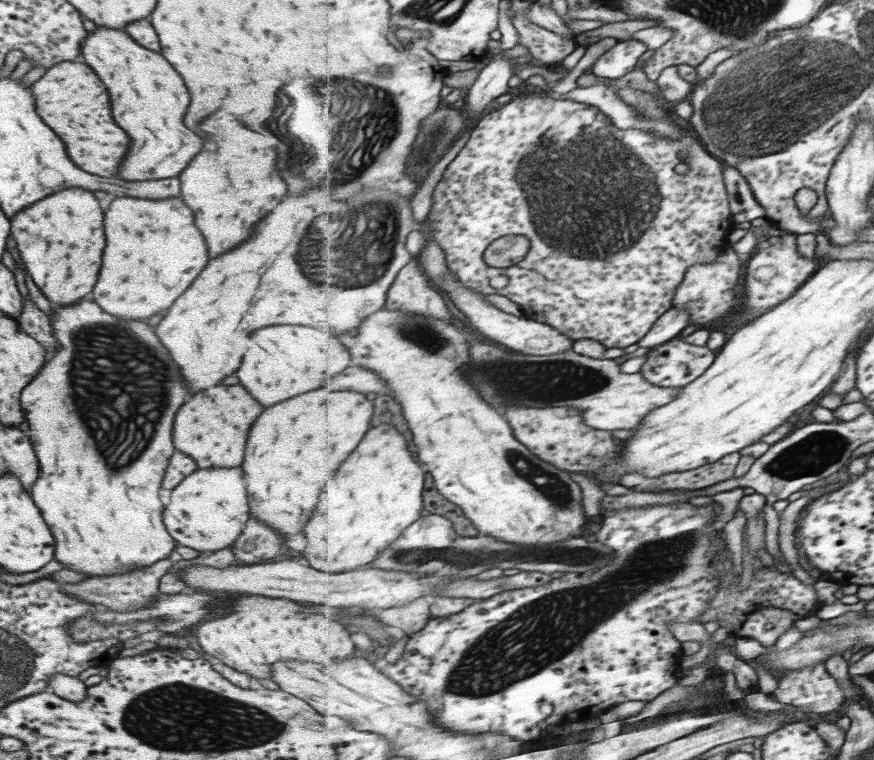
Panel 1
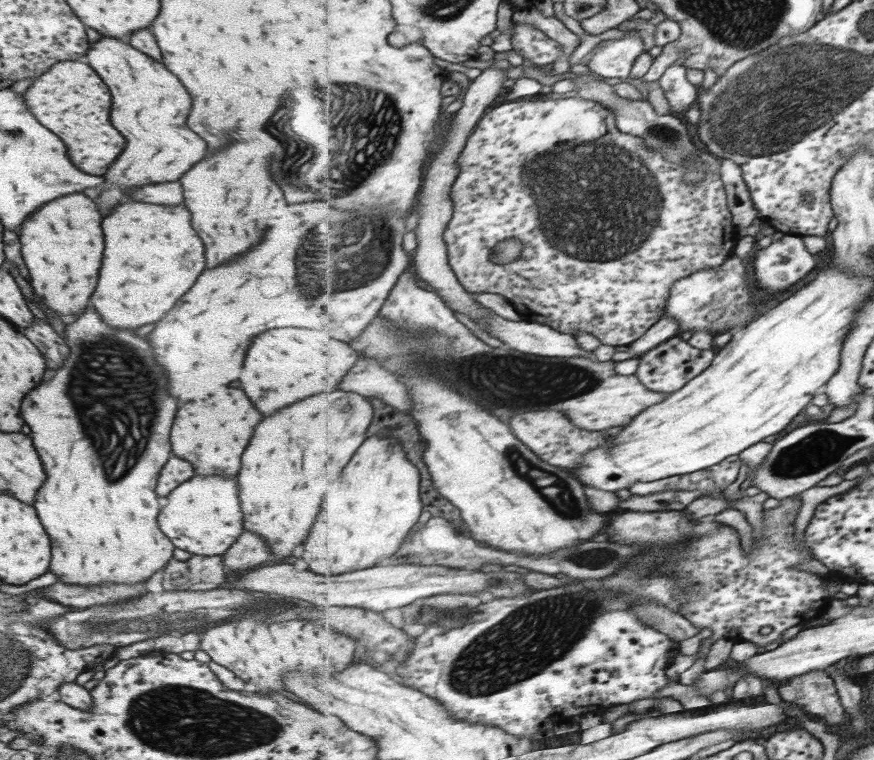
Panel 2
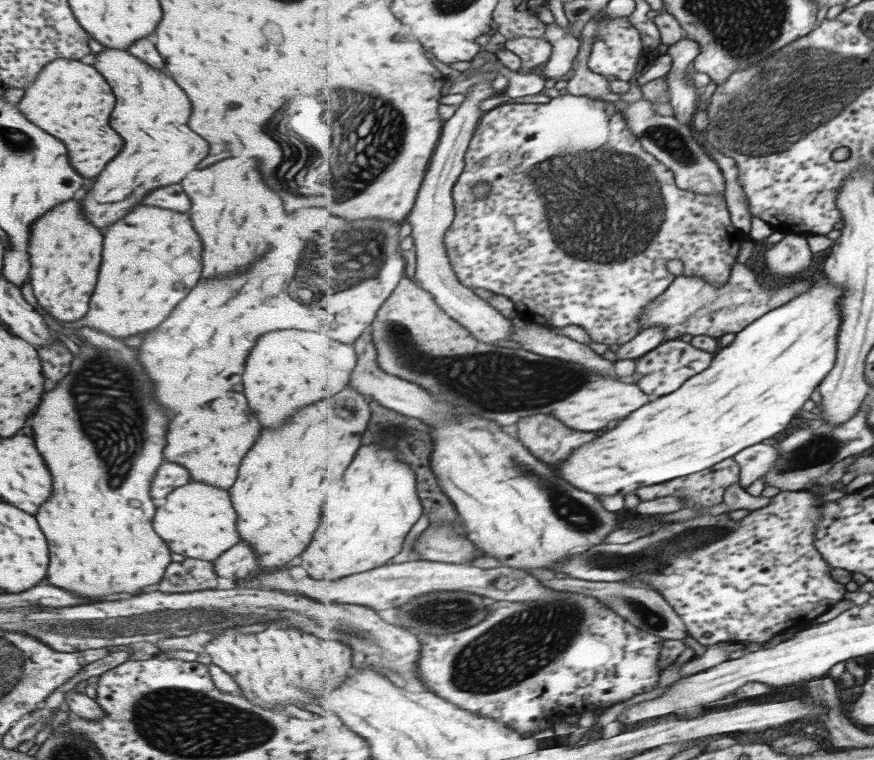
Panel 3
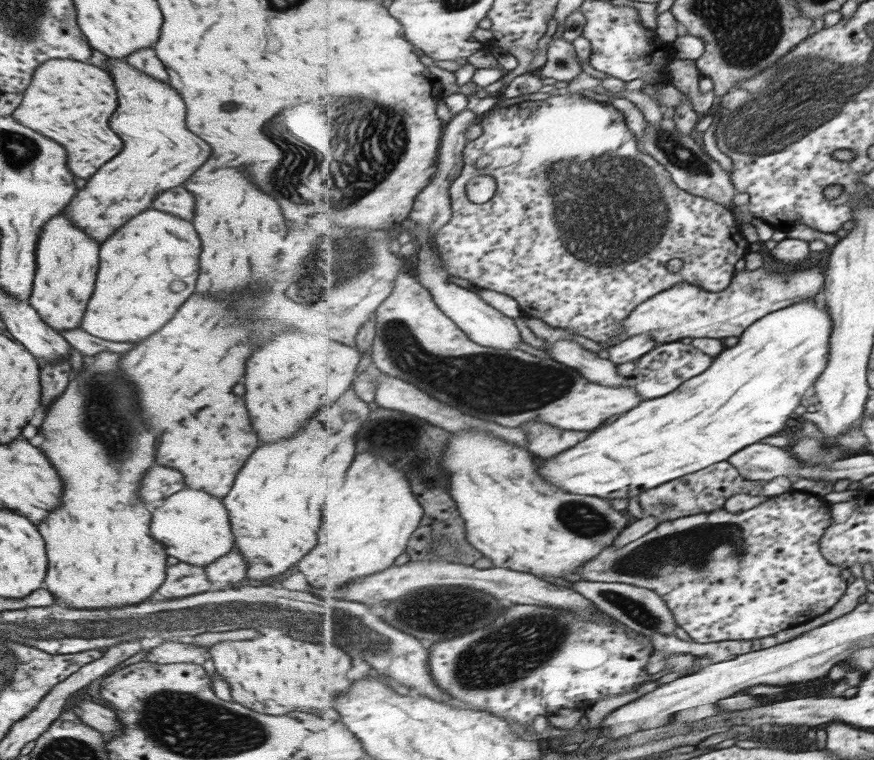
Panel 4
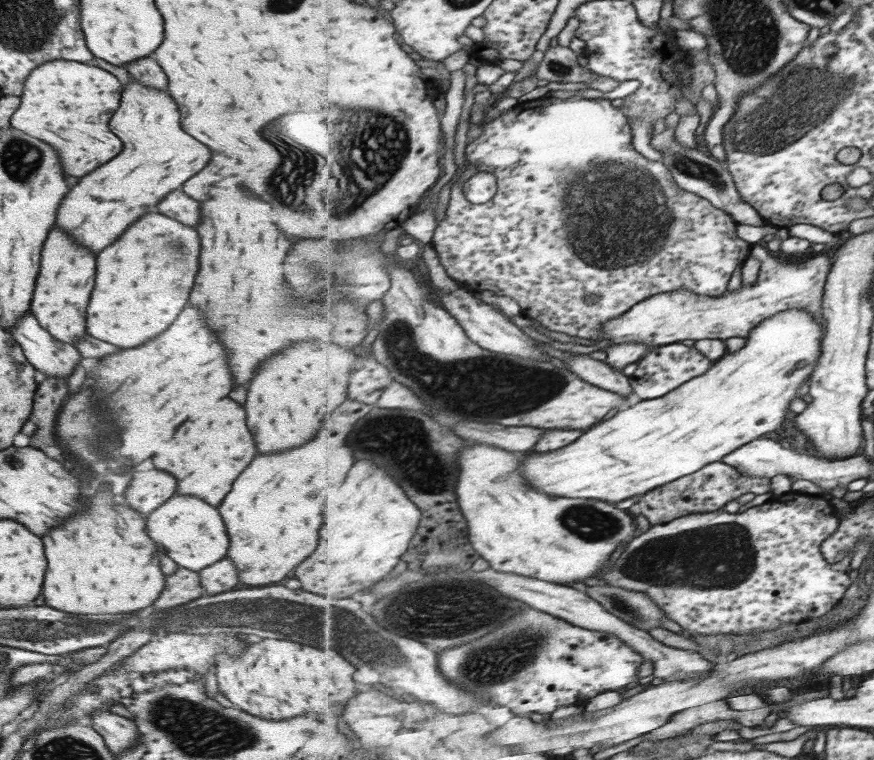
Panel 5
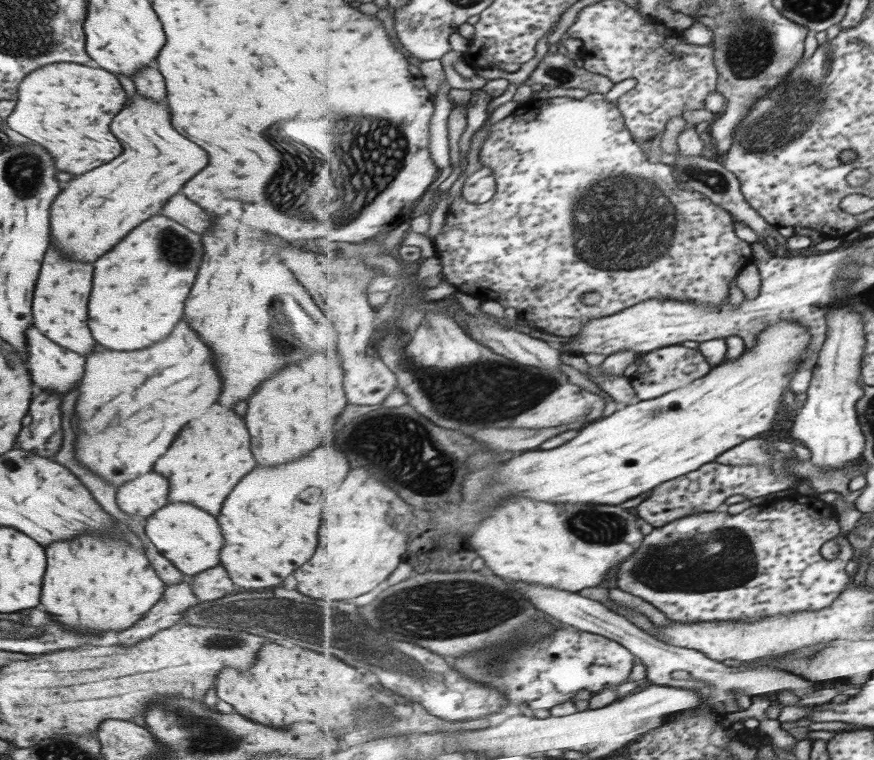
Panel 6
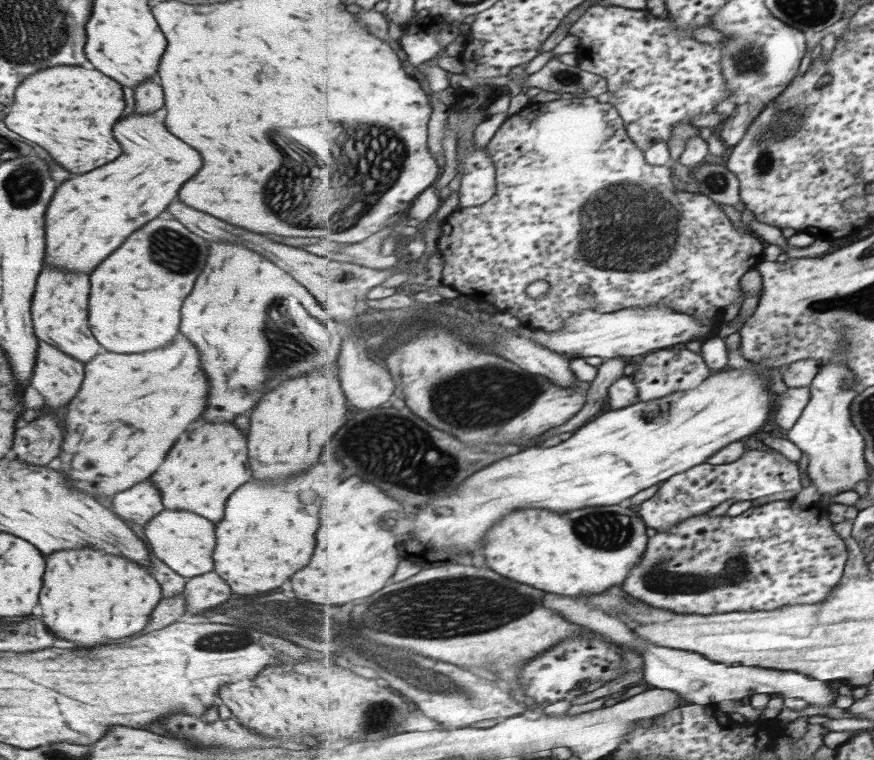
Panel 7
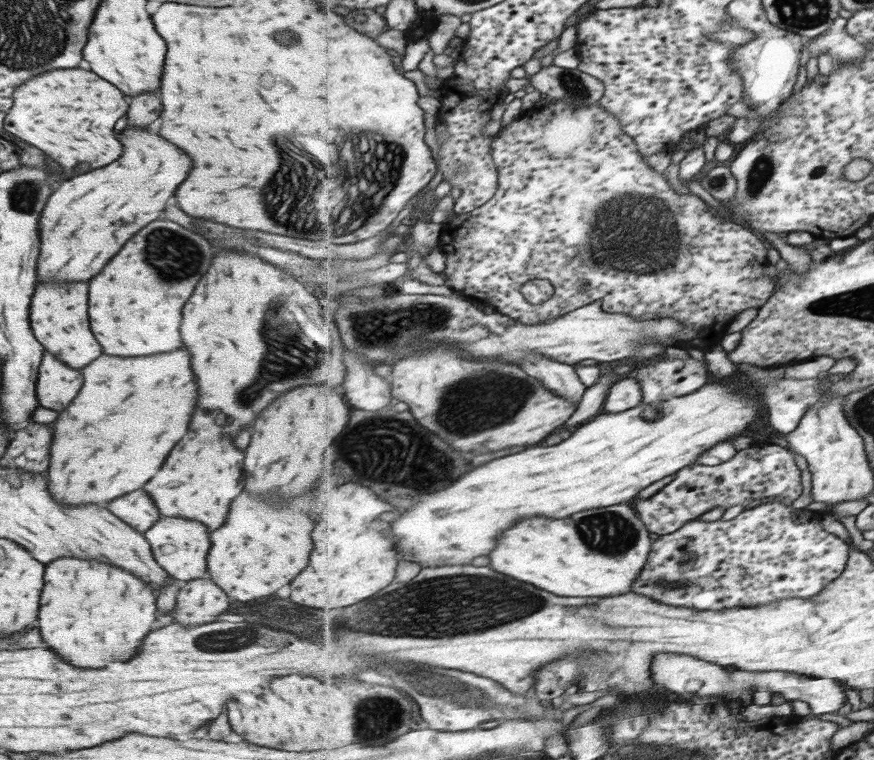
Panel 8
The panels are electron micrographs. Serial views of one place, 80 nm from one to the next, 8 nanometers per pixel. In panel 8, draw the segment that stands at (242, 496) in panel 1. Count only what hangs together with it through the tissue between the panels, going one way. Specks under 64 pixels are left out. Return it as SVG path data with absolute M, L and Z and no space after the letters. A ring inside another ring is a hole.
M160 516L154 523L142 536L162 570L181 583L207 577L206 556L210 547L207 528L199 521L181 517Z

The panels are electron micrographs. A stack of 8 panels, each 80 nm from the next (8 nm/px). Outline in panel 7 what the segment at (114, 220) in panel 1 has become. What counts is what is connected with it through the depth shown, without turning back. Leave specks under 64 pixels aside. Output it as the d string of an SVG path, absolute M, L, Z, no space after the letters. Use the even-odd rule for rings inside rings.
M151 220L135 230L111 256L97 264L89 282L87 324L95 340L117 354L135 354L161 348L179 328L179 308L189 294L195 274L201 272L207 242L187 232L175 220Z

